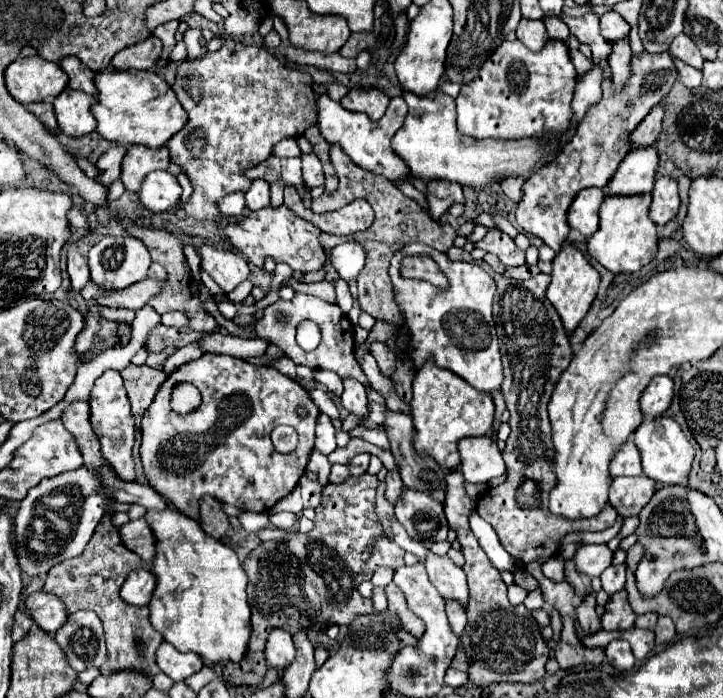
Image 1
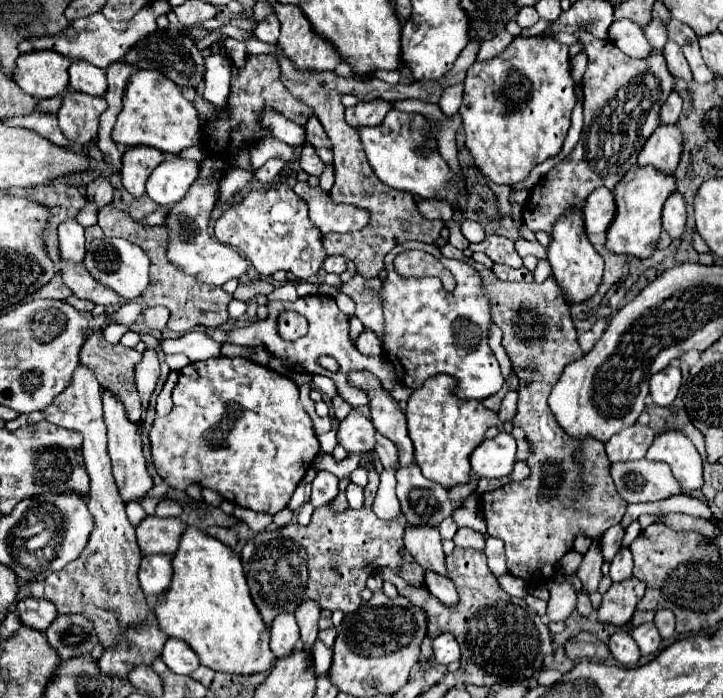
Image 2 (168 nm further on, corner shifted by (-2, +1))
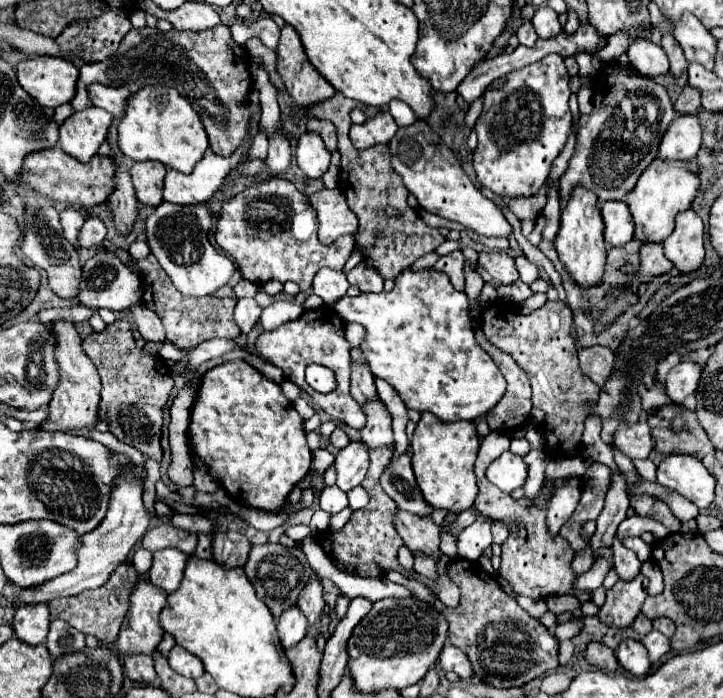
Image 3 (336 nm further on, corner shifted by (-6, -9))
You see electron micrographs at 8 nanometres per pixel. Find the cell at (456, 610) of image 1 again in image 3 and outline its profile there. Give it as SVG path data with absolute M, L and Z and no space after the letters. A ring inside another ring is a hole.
M414 554L414 570L418 574L422 574L426 580L436 582L438 578L438 570L436 570L436 562L430 562L430 558L426 558L424 554Z

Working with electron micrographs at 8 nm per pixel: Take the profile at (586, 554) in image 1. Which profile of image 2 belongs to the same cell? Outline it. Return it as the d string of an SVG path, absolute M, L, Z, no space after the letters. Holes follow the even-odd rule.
M616 524L616 526L608 528L608 530L602 534L600 550L602 550L602 554L604 554L604 560L610 562L610 560L614 558L614 554L620 550L624 532L626 532L626 528L622 528L622 524Z

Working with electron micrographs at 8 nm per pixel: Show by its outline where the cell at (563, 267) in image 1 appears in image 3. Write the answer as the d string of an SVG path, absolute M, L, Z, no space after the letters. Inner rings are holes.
M574 190L570 196L570 202L566 210L562 210L560 218L560 230L556 234L556 252L572 280L580 288L594 288L602 282L604 276L604 266L606 266L606 248L604 248L604 238L602 238L602 216L600 208L596 206L598 198L590 194L588 190Z

